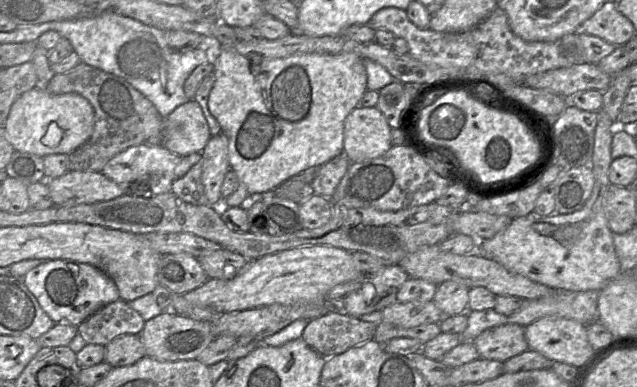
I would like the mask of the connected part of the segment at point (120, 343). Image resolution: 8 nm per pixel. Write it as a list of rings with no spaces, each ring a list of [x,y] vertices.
[[[120,335],[105,345],[104,362],[113,368],[132,365],[146,356],[139,335]]]

